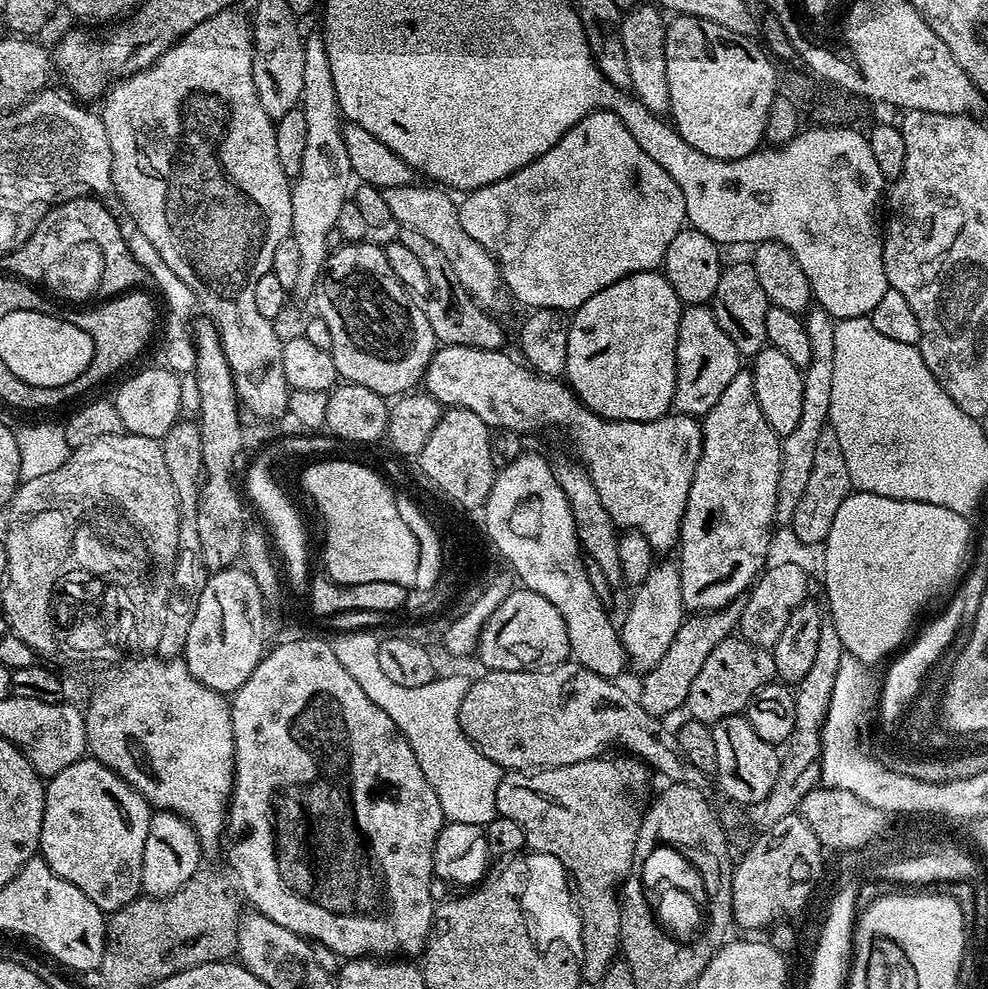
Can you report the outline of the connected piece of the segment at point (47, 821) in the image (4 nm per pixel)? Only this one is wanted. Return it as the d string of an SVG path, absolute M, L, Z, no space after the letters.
M85 758L66 766L47 781L44 789L44 817L40 831L39 855L66 882L74 882L94 906L111 914L141 895L142 846L146 846L148 823L154 812L141 792L131 788L117 772L102 762Z

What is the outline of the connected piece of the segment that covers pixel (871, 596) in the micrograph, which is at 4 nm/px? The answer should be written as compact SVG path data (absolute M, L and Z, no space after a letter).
M853 491L844 499L842 506L838 506L838 514L834 514L834 526L830 526L830 534L822 548L822 568L824 564L824 588L828 591L826 612L838 630L838 638L842 638L842 646L847 655L858 658L866 666L872 666L872 664L878 663L883 656L891 657L909 639L910 633L917 627L916 619L919 618L920 611L931 600L938 599L944 591L947 593L957 583L958 577L961 575L960 567L963 566L964 559L968 556L968 547L972 544L972 528L968 523L970 523L969 517L954 514L954 510L946 510L946 506L934 506L930 502L895 500L878 494L858 491Z

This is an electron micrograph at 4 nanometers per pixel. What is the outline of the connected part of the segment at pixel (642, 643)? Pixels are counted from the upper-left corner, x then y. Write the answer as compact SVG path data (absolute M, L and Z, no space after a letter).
M653 563L643 584L635 589L636 597L624 616L624 625L619 625L620 640L624 643L624 655L630 668L638 674L654 670L665 657L670 644L686 619L686 609L682 602L682 582L680 570L675 563Z

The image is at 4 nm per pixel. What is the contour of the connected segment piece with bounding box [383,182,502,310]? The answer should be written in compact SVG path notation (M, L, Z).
M413 182L406 186L394 186L393 188L383 189L386 198L386 206L390 206L390 214L393 221L400 228L414 228L418 234L422 234L422 238L427 238L434 247L440 249L440 254L448 259L448 264L452 267L452 271L456 273L460 285L468 292L475 304L485 310L492 310L495 305L501 304L500 290L502 292L502 277L500 275L500 266L496 263L496 259L488 253L482 245L474 242L474 238L470 238L470 234L466 234L465 228L462 227L462 218L460 217L460 205L454 199L451 200L449 193L440 186L418 186L419 183Z

